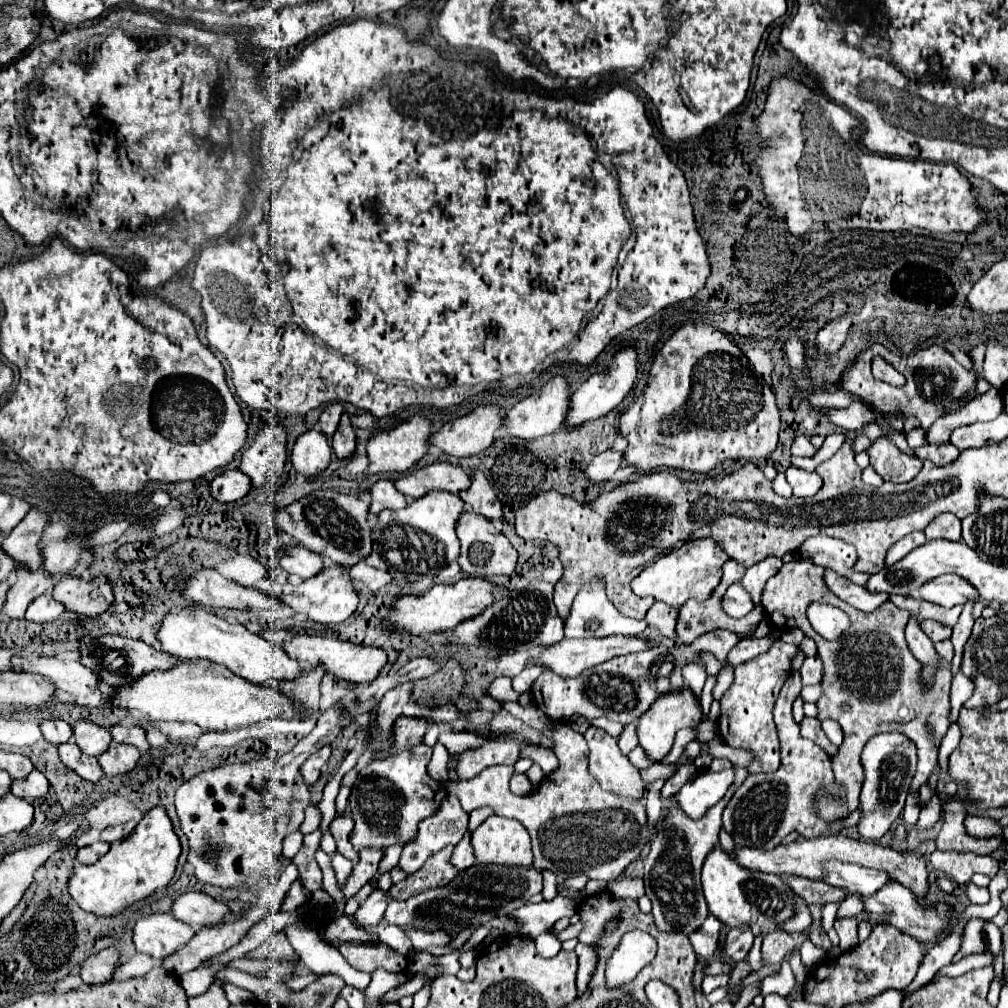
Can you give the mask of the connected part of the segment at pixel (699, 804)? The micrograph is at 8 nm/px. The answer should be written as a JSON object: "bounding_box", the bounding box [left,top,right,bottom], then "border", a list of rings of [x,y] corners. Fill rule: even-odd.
{"bounding_box":[672,769,734,821],"border":[[[726,769],[720,773],[700,771],[672,797],[672,801],[684,811],[686,817],[694,821],[702,819],[706,811],[724,797],[732,779],[734,769]]]}

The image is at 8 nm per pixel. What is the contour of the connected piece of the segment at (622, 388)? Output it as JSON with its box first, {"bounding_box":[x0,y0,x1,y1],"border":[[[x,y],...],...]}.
{"bounding_box":[564,349,636,429],"border":[[[628,349],[618,351],[614,357],[614,367],[610,367],[604,373],[592,375],[588,381],[582,383],[580,389],[576,389],[570,395],[570,407],[568,407],[568,413],[564,417],[564,425],[568,429],[576,429],[576,427],[584,425],[586,421],[594,421],[594,419],[604,417],[614,407],[618,407],[618,403],[630,393],[634,379],[636,379],[636,351],[628,351]]]}

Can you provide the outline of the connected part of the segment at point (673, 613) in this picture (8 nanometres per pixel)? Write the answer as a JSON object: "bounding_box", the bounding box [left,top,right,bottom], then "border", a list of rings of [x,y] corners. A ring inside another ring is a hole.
{"bounding_box":[646,603,678,641],"border":[[[654,603],[648,613],[646,613],[646,621],[648,625],[654,625],[662,631],[662,635],[670,637],[672,641],[674,639],[674,623],[678,619],[678,609],[674,607],[666,607],[666,603]]]}

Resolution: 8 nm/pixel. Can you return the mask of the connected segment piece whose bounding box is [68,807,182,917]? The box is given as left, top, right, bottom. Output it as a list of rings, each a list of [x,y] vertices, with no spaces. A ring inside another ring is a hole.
[[[154,807],[150,809],[144,819],[136,825],[136,829],[132,831],[132,835],[128,835],[124,841],[112,843],[110,845],[112,851],[108,851],[102,859],[98,859],[98,863],[92,865],[76,865],[70,879],[68,879],[68,893],[70,897],[88,913],[94,913],[98,917],[114,917],[120,915],[124,909],[128,909],[130,905],[146,899],[148,895],[152,895],[156,891],[156,887],[166,887],[170,883],[170,879],[174,877],[176,871],[176,863],[178,857],[182,853],[180,841],[172,829],[172,821],[166,815],[164,807]]]

